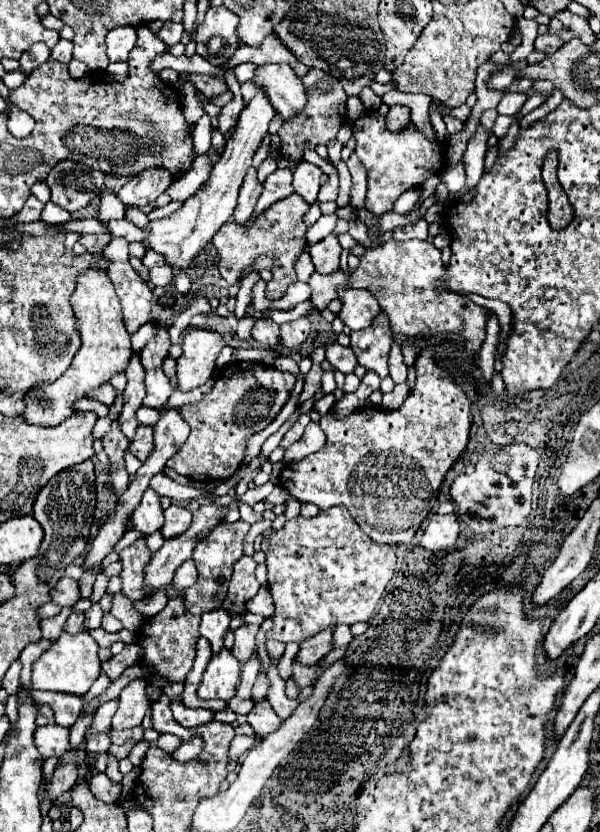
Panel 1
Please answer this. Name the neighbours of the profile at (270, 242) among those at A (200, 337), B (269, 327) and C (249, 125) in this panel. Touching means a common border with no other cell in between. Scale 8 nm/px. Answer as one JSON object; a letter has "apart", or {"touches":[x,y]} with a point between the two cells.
{"A":"apart","B":"apart","C":{"touches":[220,228]}}

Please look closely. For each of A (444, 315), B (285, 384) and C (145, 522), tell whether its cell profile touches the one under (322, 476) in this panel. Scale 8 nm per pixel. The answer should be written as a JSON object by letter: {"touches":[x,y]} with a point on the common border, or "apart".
{"A":{"touches":[456,343]},"B":"apart","C":"apart"}

